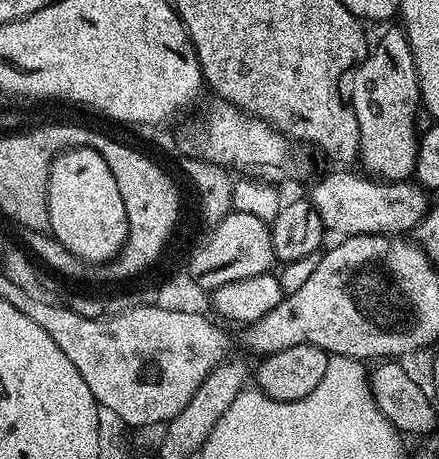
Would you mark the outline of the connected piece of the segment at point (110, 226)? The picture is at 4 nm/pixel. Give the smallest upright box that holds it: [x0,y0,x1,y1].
[47,149,127,263]

